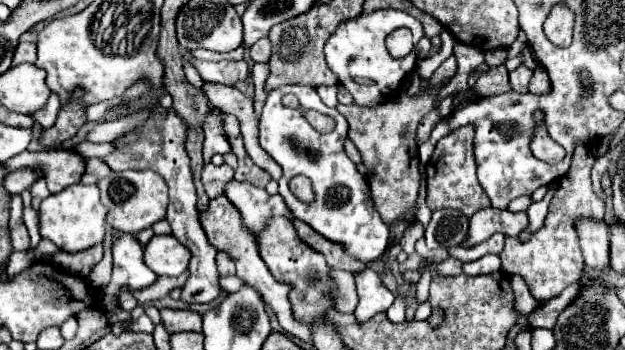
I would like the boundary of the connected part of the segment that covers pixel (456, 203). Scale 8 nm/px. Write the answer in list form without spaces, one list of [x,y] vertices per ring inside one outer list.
[[[460,127],[452,135],[442,137],[426,165],[426,205],[430,211],[438,209],[460,209],[464,215],[472,217],[476,211],[490,207],[490,199],[476,179],[476,159],[474,159],[474,133],[476,127]]]

